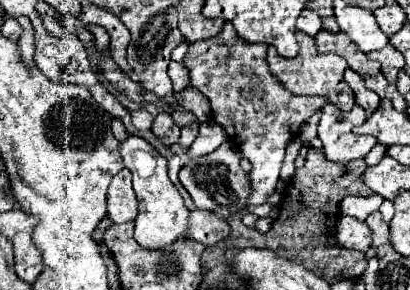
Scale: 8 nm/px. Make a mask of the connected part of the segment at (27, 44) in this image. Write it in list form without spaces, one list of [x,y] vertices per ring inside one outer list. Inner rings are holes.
[[[17,17],[17,21],[21,23],[23,27],[23,37],[17,41],[19,45],[19,53],[23,57],[23,61],[27,61],[27,65],[35,65],[35,59],[33,59],[33,29],[31,29],[31,21],[27,17]]]

